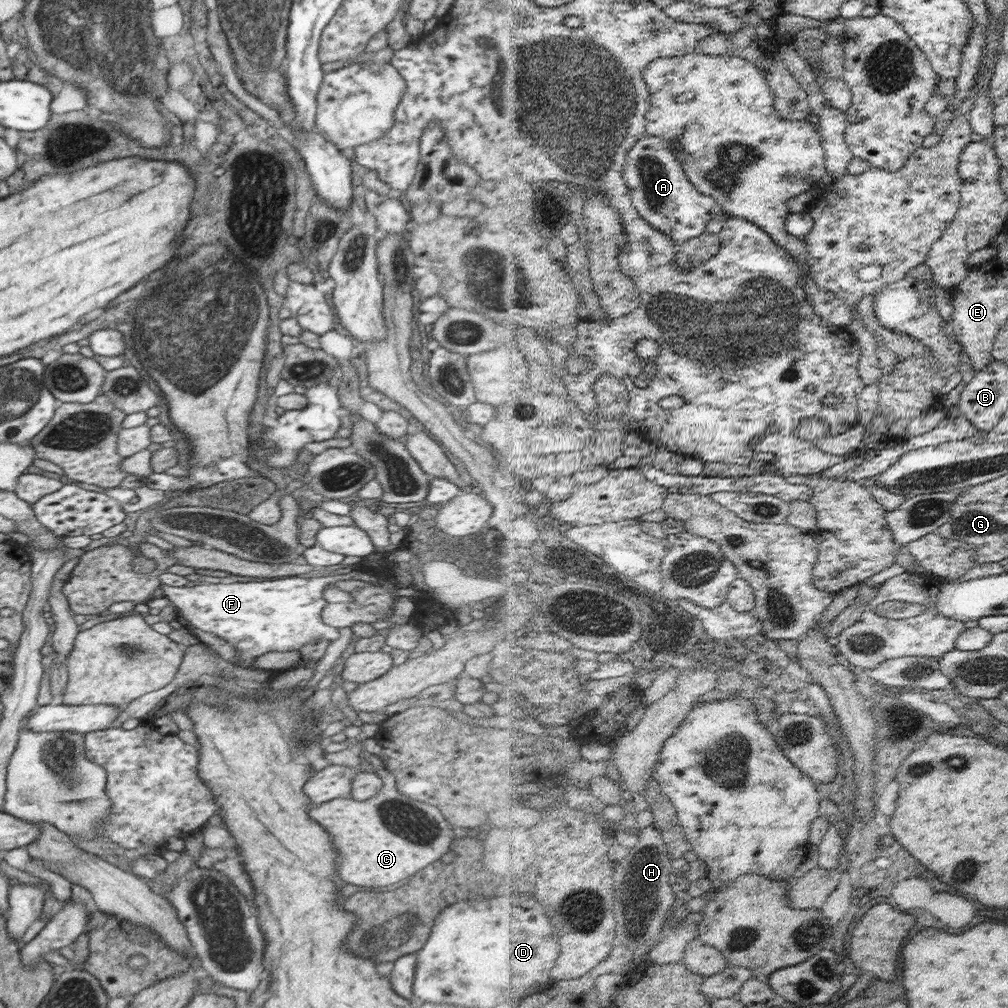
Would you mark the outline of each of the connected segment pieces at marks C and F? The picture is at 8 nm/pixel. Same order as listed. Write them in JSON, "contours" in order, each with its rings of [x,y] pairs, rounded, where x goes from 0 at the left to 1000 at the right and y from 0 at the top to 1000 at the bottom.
{"contours":[[[[348,790],[337,791],[309,800],[310,804],[307,804],[309,813],[313,813],[328,827],[334,846],[337,845],[334,867],[347,882],[371,882],[396,877],[422,858],[429,857],[429,853],[438,851],[438,847],[442,847],[449,836],[448,829],[435,829],[429,837],[407,835],[383,821],[381,812],[377,810],[379,798],[371,798],[365,802],[365,796],[362,794],[357,797],[355,813],[349,813],[349,793]]],[[[329,568],[323,573],[300,573],[297,571],[265,573],[264,576],[222,578],[195,578],[191,582],[173,582],[160,579],[163,592],[177,604],[176,613],[186,617],[186,623],[199,635],[214,631],[236,643],[236,661],[248,663],[254,651],[266,647],[286,647],[313,636],[332,636],[337,627],[319,616],[324,596],[319,592],[323,581],[331,577]]]]}

